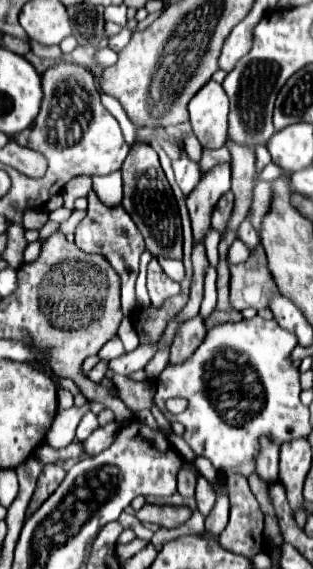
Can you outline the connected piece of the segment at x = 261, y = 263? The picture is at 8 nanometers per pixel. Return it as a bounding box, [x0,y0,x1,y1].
[231,246,275,310]

